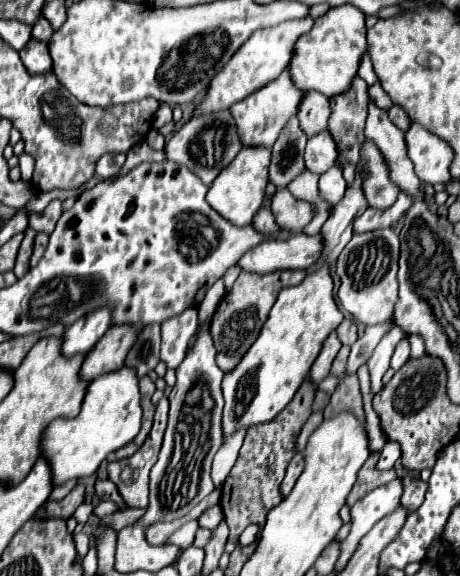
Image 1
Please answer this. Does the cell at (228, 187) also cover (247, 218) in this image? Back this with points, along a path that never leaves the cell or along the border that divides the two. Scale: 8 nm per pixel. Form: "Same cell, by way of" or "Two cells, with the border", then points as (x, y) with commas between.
Same cell, by way of (241, 201)

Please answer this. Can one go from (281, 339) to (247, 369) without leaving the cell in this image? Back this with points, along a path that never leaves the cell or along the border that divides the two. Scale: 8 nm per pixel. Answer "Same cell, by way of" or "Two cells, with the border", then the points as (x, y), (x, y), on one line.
Same cell, by way of (247, 366)

